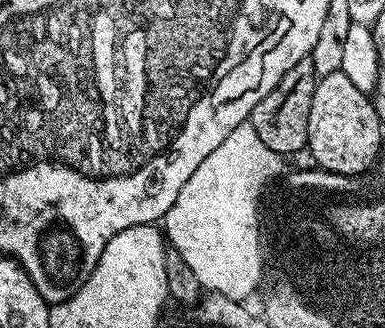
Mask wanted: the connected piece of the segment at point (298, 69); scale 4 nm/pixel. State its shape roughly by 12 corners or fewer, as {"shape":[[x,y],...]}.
{"shape":[[297,60],[249,125],[276,156],[306,150],[316,81]]}

